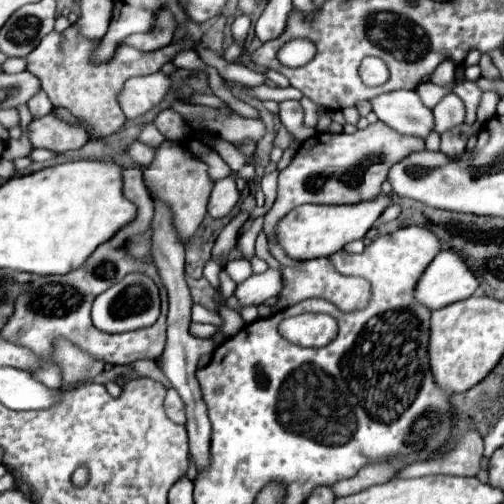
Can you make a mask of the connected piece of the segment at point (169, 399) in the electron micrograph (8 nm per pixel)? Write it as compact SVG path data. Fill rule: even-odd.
M169 389L167 391L167 397L165 397L165 413L167 413L167 417L171 421L175 421L179 425L183 425L187 421L187 417L185 417L185 403L183 403L183 399L179 397L179 393L175 389Z

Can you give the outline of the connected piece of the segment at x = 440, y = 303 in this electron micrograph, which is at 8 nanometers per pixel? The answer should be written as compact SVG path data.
M441 251L425 269L415 289L415 299L431 311L467 299L479 287L479 279L453 251Z

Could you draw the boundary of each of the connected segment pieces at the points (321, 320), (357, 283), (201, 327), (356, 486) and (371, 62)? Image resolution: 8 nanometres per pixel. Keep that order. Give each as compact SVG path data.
M305 313L284 319L279 324L280 334L303 347L323 347L337 335L337 321L330 315Z
M311 259L311 261L305 261L301 267L283 269L283 289L279 293L279 301L271 307L271 313L287 309L309 297L325 297L341 311L357 311L357 309L367 307L369 297L371 297L371 285L363 277L343 277L335 273L329 259Z
M191 322L189 332L194 337L202 339L211 338L217 331L217 328L211 324Z
M387 461L387 463L379 463L379 465L367 465L367 469L359 471L355 477L347 479L347 481L339 481L331 485L331 491L337 497L345 497L345 495L353 495L359 493L371 485L377 483L387 483L397 469L401 469L403 465L399 465L397 461Z
M377 57L363 59L363 65L361 65L359 73L361 73L365 83L385 83L389 79L387 65L381 59L377 59Z

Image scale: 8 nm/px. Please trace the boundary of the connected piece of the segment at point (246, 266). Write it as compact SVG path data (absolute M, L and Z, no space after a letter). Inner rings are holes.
M237 259L237 261L229 261L227 263L227 267L225 267L225 271L231 275L231 279L235 281L235 283L241 283L241 281L245 281L251 273L253 273L253 269L251 269L251 263L247 261L247 259Z

